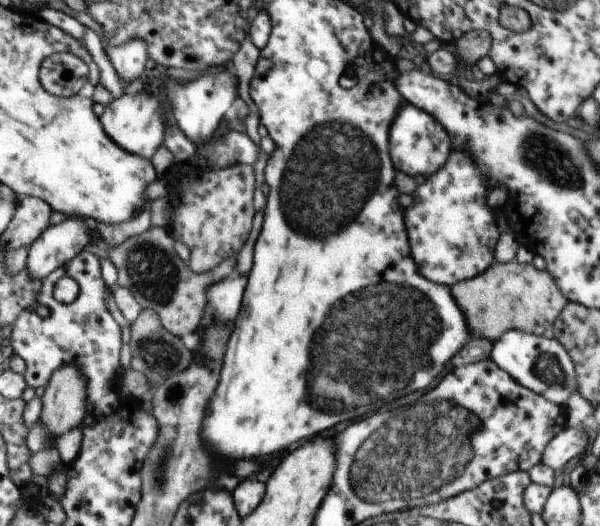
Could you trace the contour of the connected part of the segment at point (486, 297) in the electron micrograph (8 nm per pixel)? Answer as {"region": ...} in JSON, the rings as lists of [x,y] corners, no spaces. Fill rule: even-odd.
{"region":[[[494,260],[486,272],[453,284],[451,293],[466,314],[470,332],[493,342],[511,330],[543,336],[570,302],[546,269],[539,270],[530,263],[518,263],[517,260],[507,263]]]}

